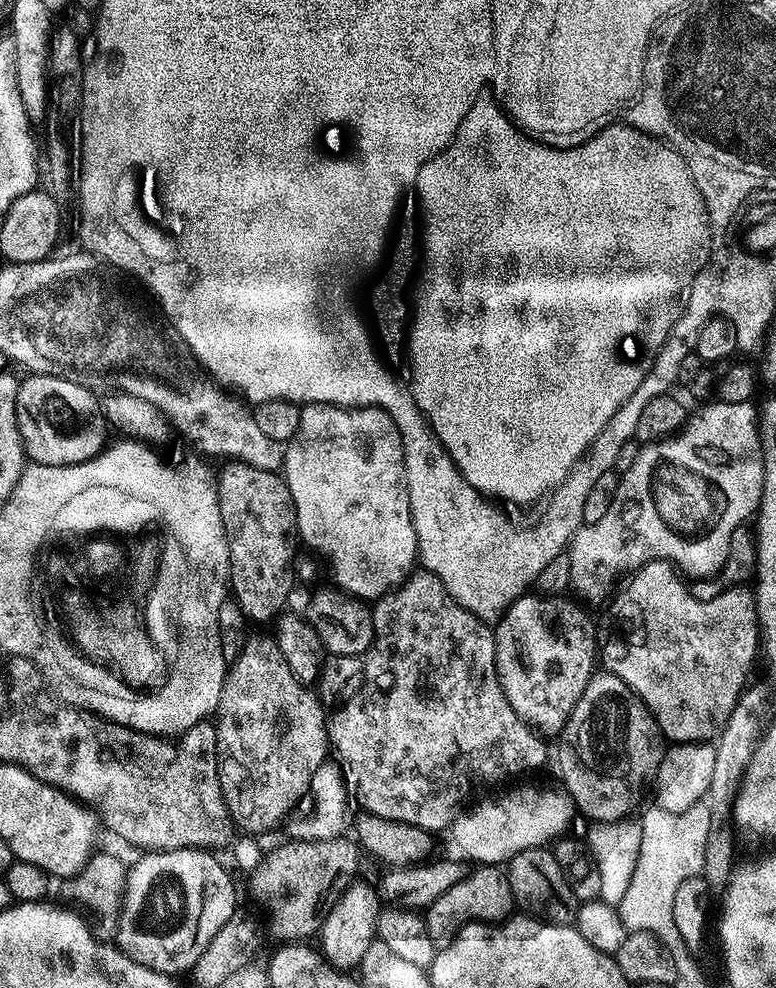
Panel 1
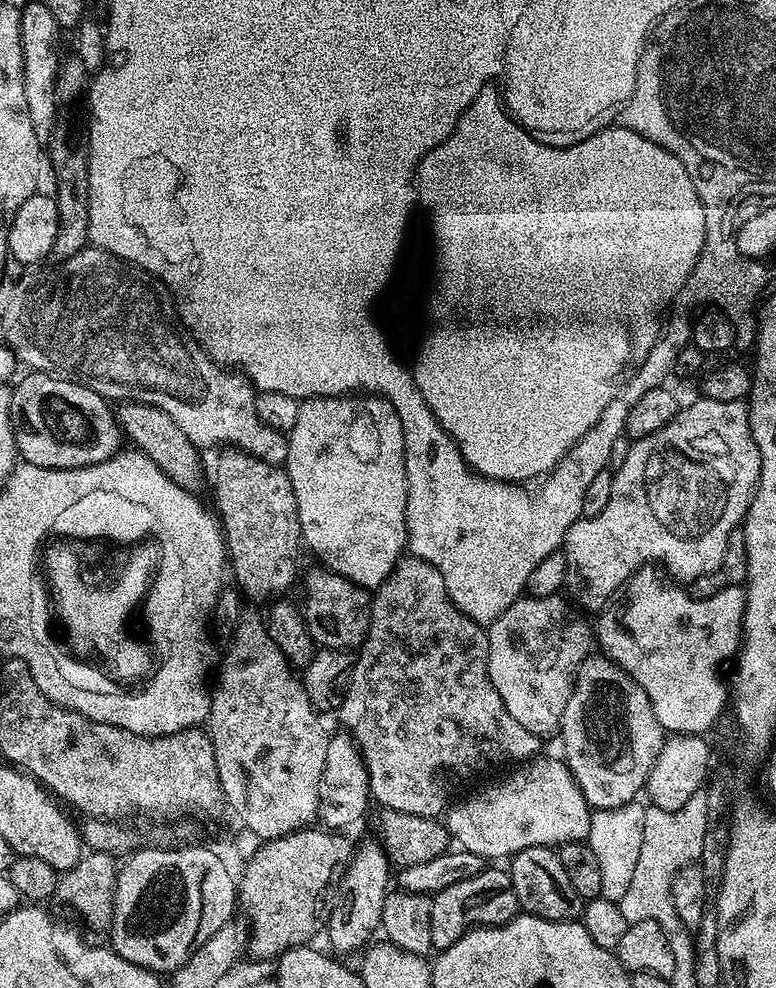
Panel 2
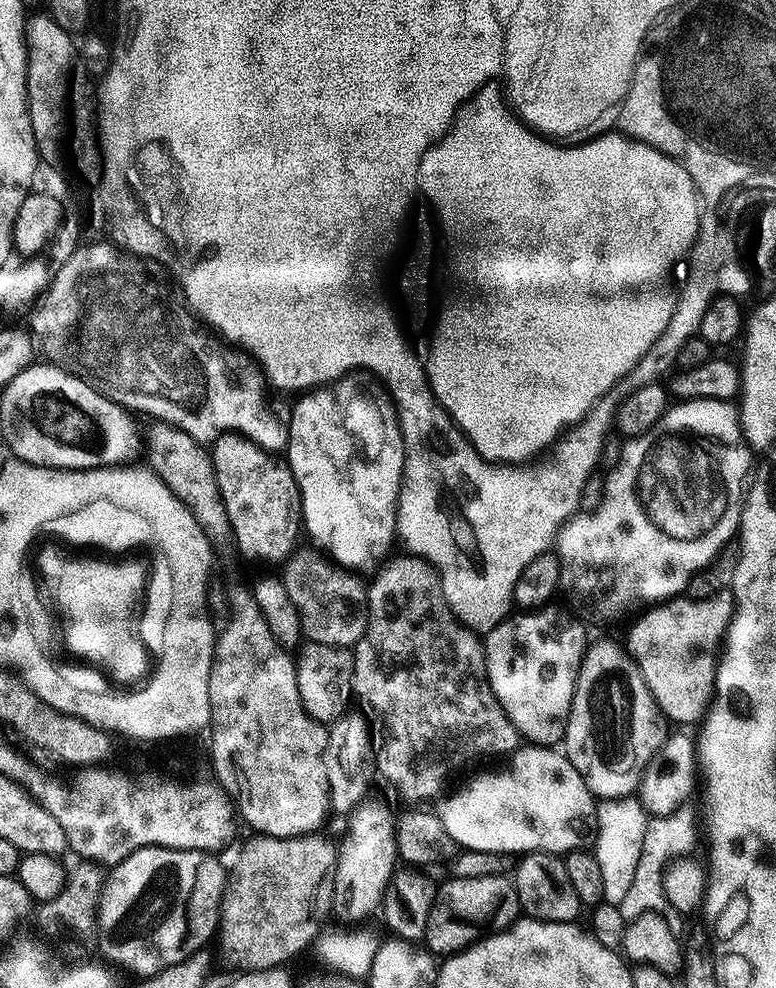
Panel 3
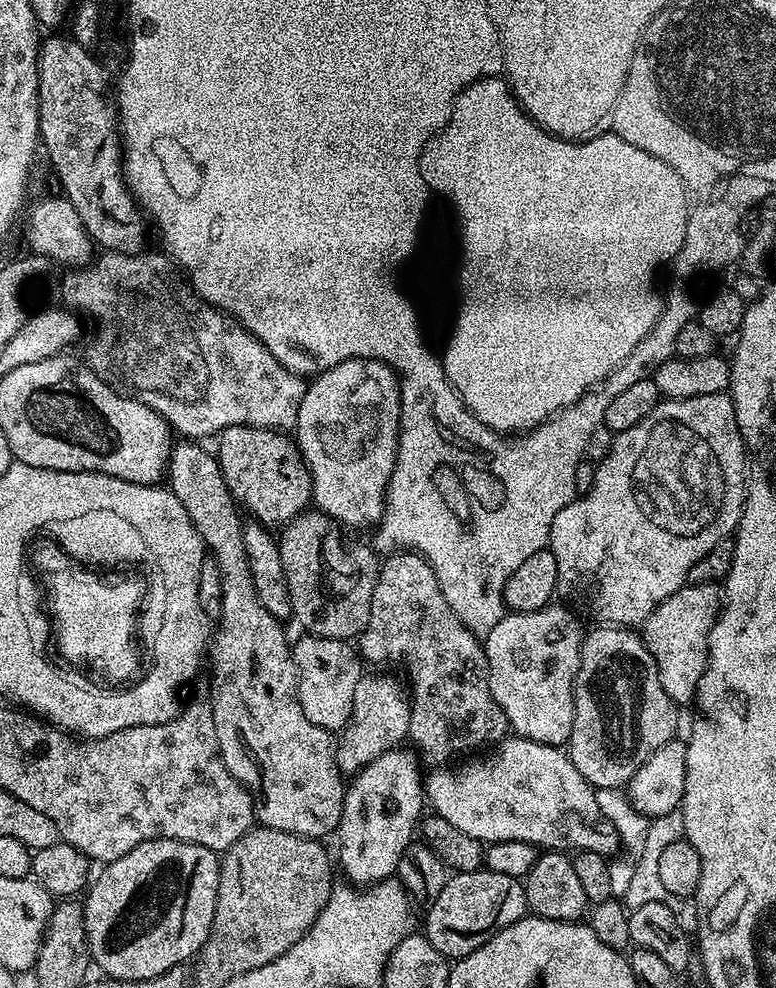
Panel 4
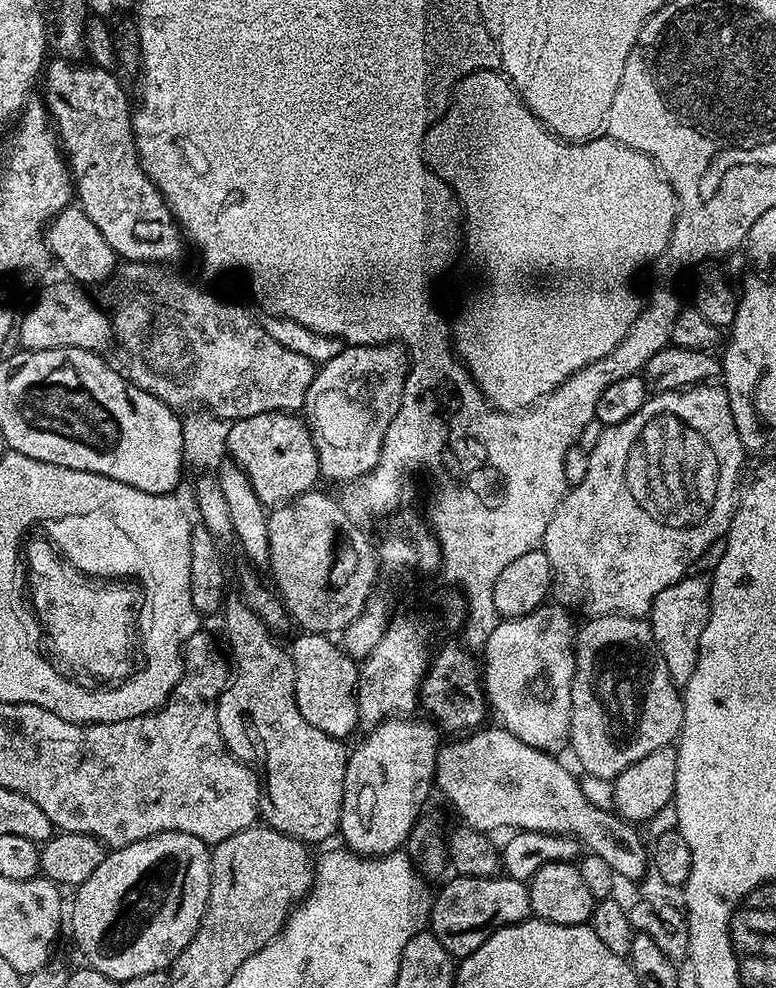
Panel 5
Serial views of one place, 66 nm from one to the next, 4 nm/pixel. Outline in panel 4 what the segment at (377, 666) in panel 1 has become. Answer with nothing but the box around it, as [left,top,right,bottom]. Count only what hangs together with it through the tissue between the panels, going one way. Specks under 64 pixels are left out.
[367,550,510,766]

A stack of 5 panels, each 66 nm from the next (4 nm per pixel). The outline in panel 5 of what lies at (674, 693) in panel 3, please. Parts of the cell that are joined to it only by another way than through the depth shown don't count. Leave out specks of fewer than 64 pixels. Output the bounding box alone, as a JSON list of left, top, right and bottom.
[650,574,710,686]

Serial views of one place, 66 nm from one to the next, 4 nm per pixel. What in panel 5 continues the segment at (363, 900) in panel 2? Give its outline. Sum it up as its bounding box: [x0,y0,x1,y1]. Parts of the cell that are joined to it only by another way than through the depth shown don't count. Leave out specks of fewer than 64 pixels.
[338,719,442,856]

